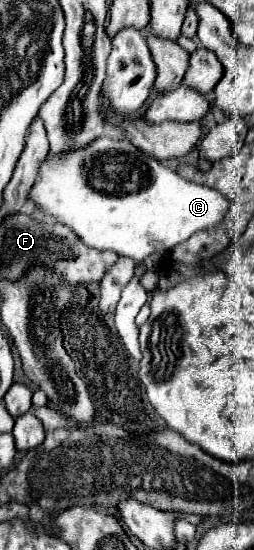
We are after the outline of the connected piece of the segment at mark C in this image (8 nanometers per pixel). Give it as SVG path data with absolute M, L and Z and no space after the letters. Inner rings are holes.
M111 137L93 141L85 151L69 151L69 155L47 157L41 163L39 179L35 181L29 197L45 215L71 227L89 247L129 255L139 263L153 251L169 249L171 239L175 247L197 231L217 227L229 211L229 201L219 191L183 179L175 171L163 167L157 159L141 153L129 139ZM109 151L123 155L123 165L119 167L129 169L129 193L109 195L93 189L89 183L85 161Z

